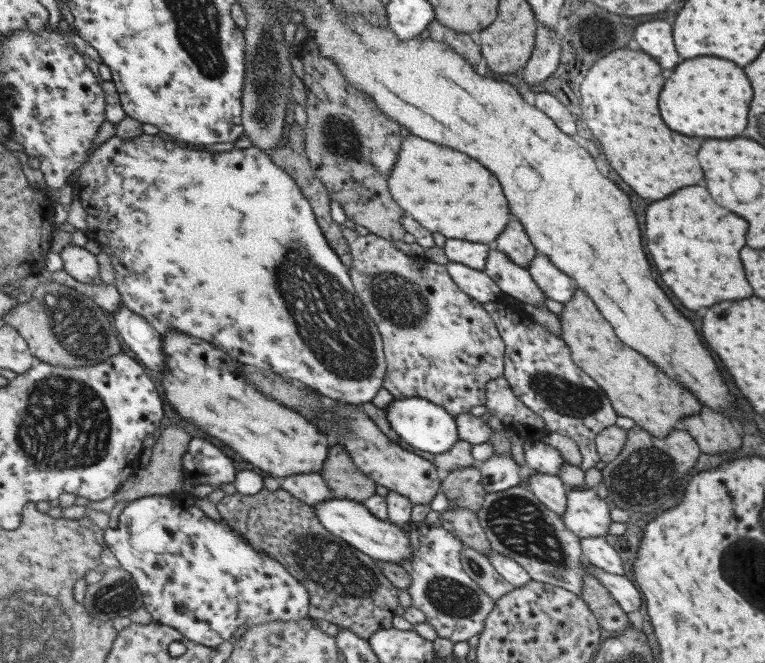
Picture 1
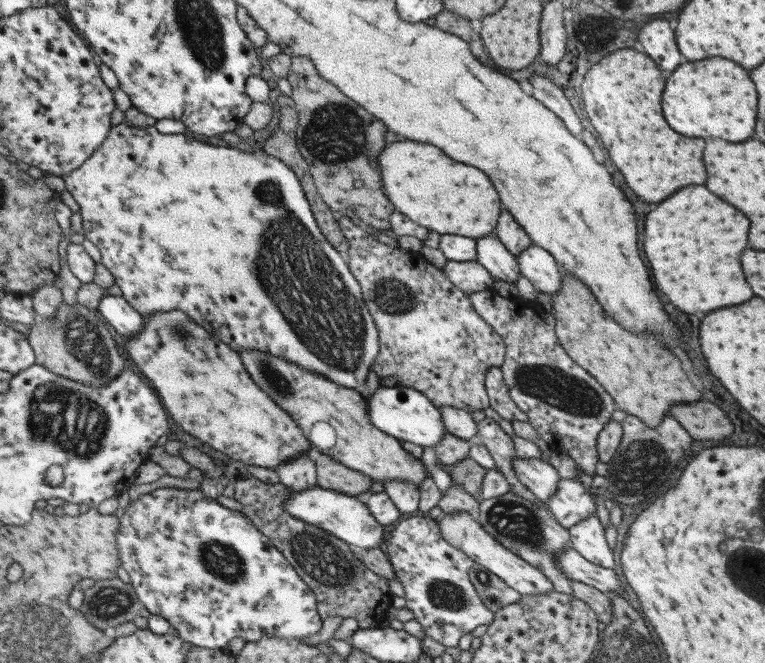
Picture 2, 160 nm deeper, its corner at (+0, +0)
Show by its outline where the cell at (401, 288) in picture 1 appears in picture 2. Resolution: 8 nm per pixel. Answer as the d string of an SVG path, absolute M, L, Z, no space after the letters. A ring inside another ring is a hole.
M343 216L339 222L350 241L349 252L345 254L350 269L362 286L368 309L380 332L381 351L373 365L377 376L396 376L398 384L419 389L439 408L449 405L467 412L487 408L489 397L486 395L484 374L488 368L499 367L503 362L504 344L502 337L475 310L470 295L455 286L444 269L433 266L420 251L414 254L403 251L398 246L383 244L363 228L359 228L351 218Z

